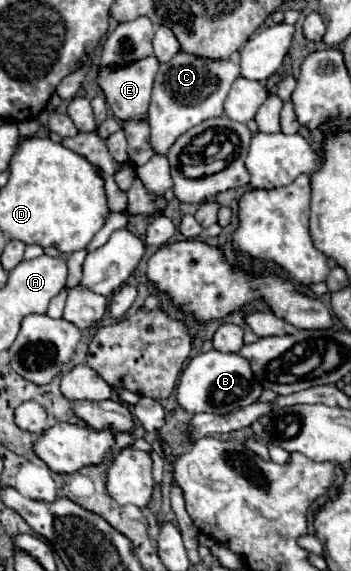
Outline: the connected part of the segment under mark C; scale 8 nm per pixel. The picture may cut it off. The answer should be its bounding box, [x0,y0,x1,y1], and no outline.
[148,51,240,153]

